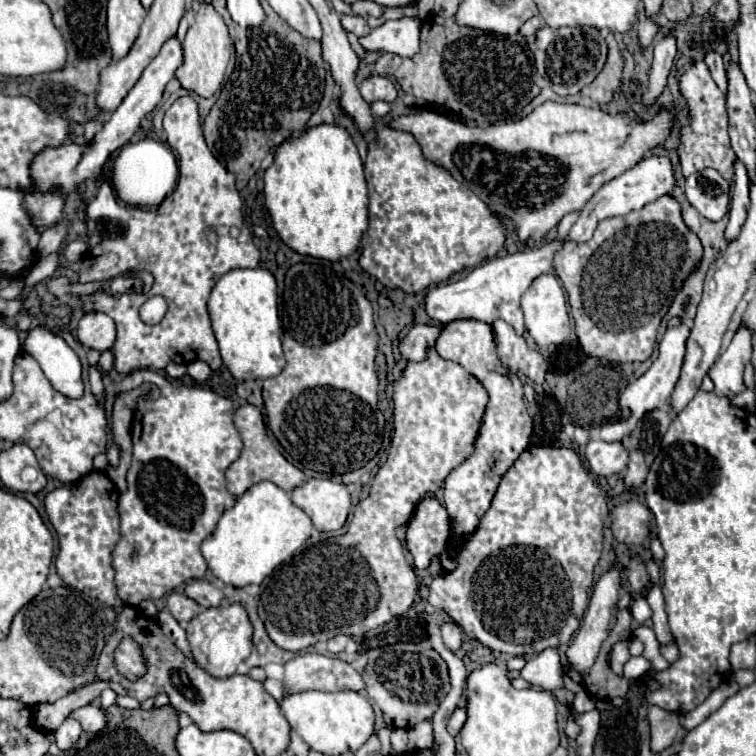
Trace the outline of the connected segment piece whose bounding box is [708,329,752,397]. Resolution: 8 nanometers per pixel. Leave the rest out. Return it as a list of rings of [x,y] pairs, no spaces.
[[[738,329],[732,337],[732,343],[722,353],[718,363],[712,365],[710,377],[716,385],[714,393],[720,397],[734,397],[744,391],[742,371],[750,363],[752,357],[752,335],[748,329]]]

